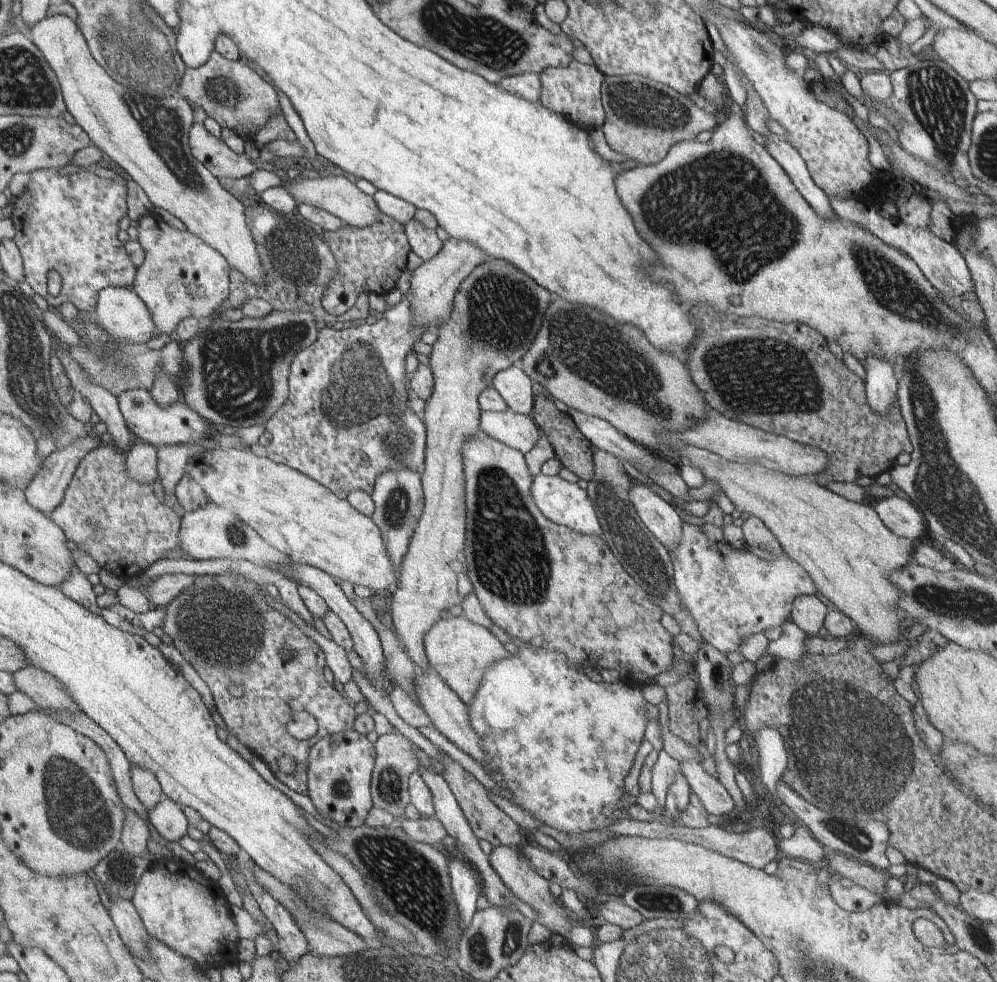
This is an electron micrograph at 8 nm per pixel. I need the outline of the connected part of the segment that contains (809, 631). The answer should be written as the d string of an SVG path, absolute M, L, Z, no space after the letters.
M814 594L801 595L792 604L791 620L808 636L815 636L825 626L830 608Z

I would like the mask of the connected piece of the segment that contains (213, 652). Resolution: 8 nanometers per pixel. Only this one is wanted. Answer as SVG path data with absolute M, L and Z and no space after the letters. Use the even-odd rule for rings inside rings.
M231 572L224 573L219 576L197 576L194 575L194 584L188 586L186 590L182 590L179 596L176 596L172 602L166 606L166 616L164 616L164 624L159 633L165 633L174 639L174 646L182 653L182 656L196 669L196 672L200 675L203 681L206 682L212 695L214 695L214 702L218 711L219 721L222 726L226 728L235 736L243 745L248 747L251 753L256 754L260 759L264 760L265 764L270 768L270 771L277 775L277 779L290 789L306 795L309 792L308 780L309 780L309 752L313 750L314 744L320 743L326 736L332 736L332 734L344 734L353 729L355 721L355 708L350 706L350 700L348 696L342 696L342 692L336 692L334 684L330 684L330 680L326 680L326 672L330 672L328 664L326 664L326 654L322 652L321 646L316 641L312 640L312 636L306 636L305 632L302 632L301 628L292 618L282 616L281 612L278 612L276 608L271 608L266 604L264 600L264 594L258 590L256 584L252 584L252 594L248 595L246 592L242 592L243 577L235 575ZM280 648L288 648L288 656L282 656ZM234 684L243 685L246 693L244 696L234 696ZM310 724L318 725L318 732L306 732L306 728L310 728ZM282 756L292 756L294 758L294 772L292 774L284 774L278 770L278 758Z

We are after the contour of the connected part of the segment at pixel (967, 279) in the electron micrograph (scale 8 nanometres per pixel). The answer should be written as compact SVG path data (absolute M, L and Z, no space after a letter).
M830 197L829 200L836 215L844 222L863 227L887 245L906 252L908 257L914 260L914 263L922 270L924 277L946 299L962 296L966 292L974 292L974 280L955 243L945 242L942 238L935 236L930 229L910 228L896 218L883 218L877 209L866 204L859 204L854 200L846 200L846 198Z

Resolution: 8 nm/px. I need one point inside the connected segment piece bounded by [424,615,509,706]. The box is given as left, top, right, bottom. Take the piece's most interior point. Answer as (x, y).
(459, 651)

